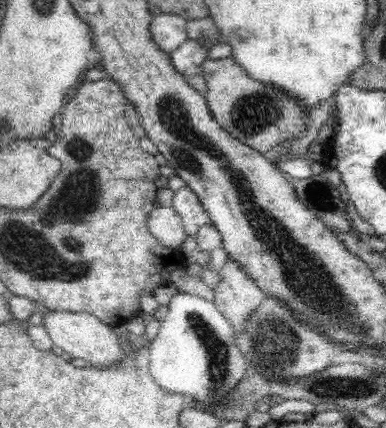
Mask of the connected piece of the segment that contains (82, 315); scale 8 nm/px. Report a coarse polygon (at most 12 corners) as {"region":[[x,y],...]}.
{"region":[[88,312],[42,314],[52,345],[108,368],[125,359],[118,336]]}

